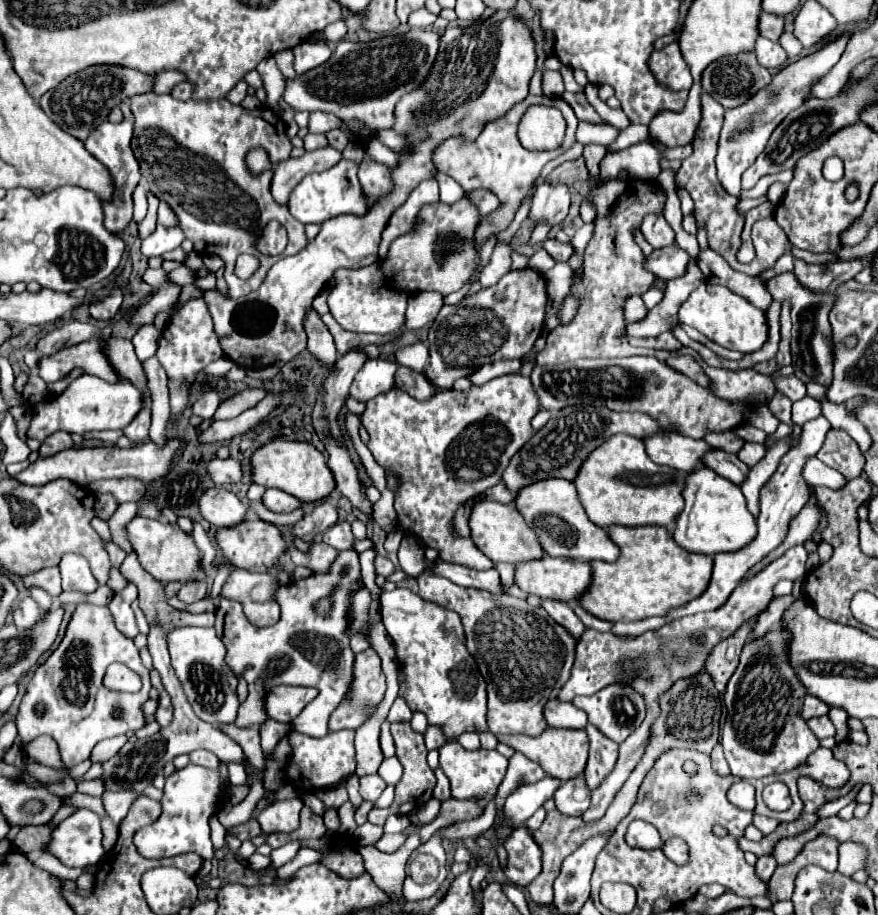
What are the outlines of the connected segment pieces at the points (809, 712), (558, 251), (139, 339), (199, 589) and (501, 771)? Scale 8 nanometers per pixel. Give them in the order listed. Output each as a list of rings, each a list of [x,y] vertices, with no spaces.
[[[807,695],[807,697],[805,697],[803,719],[819,717],[819,715],[827,715],[827,713],[829,713],[829,705],[827,705],[827,703],[821,703],[821,699],[817,699],[817,697],[813,697],[813,695]]]
[[[547,239],[547,241],[543,243],[543,247],[547,249],[547,253],[549,253],[555,261],[567,261],[567,259],[571,257],[571,253],[573,253],[573,247],[571,247],[569,243],[561,243],[561,241],[557,241],[557,239]]]
[[[145,325],[145,327],[137,329],[137,333],[133,337],[133,345],[135,345],[135,353],[137,353],[139,361],[145,361],[145,359],[149,359],[149,355],[155,355],[157,341],[159,341],[159,331],[153,325]]]
[[[191,581],[191,583],[181,585],[181,589],[177,593],[177,599],[183,601],[183,603],[193,603],[193,601],[203,599],[205,595],[207,595],[205,581]]]
[[[457,741],[447,743],[439,749],[439,765],[451,781],[451,793],[455,799],[481,797],[481,803],[489,803],[495,797],[497,787],[507,771],[507,759],[501,753],[485,751],[485,749],[467,751]]]

